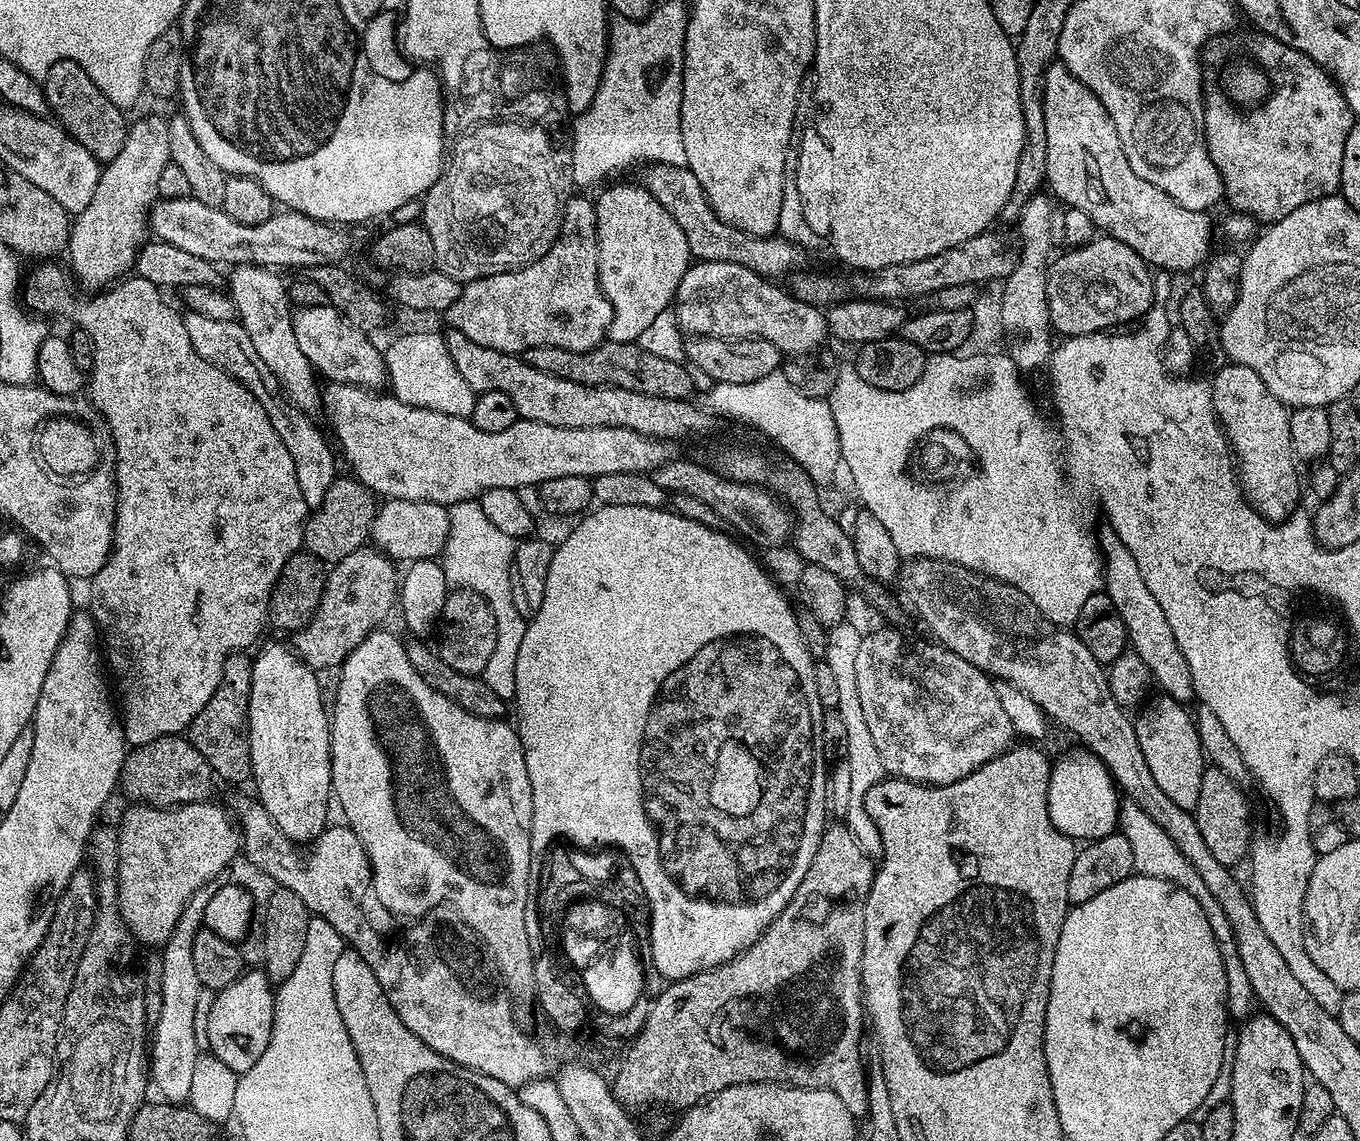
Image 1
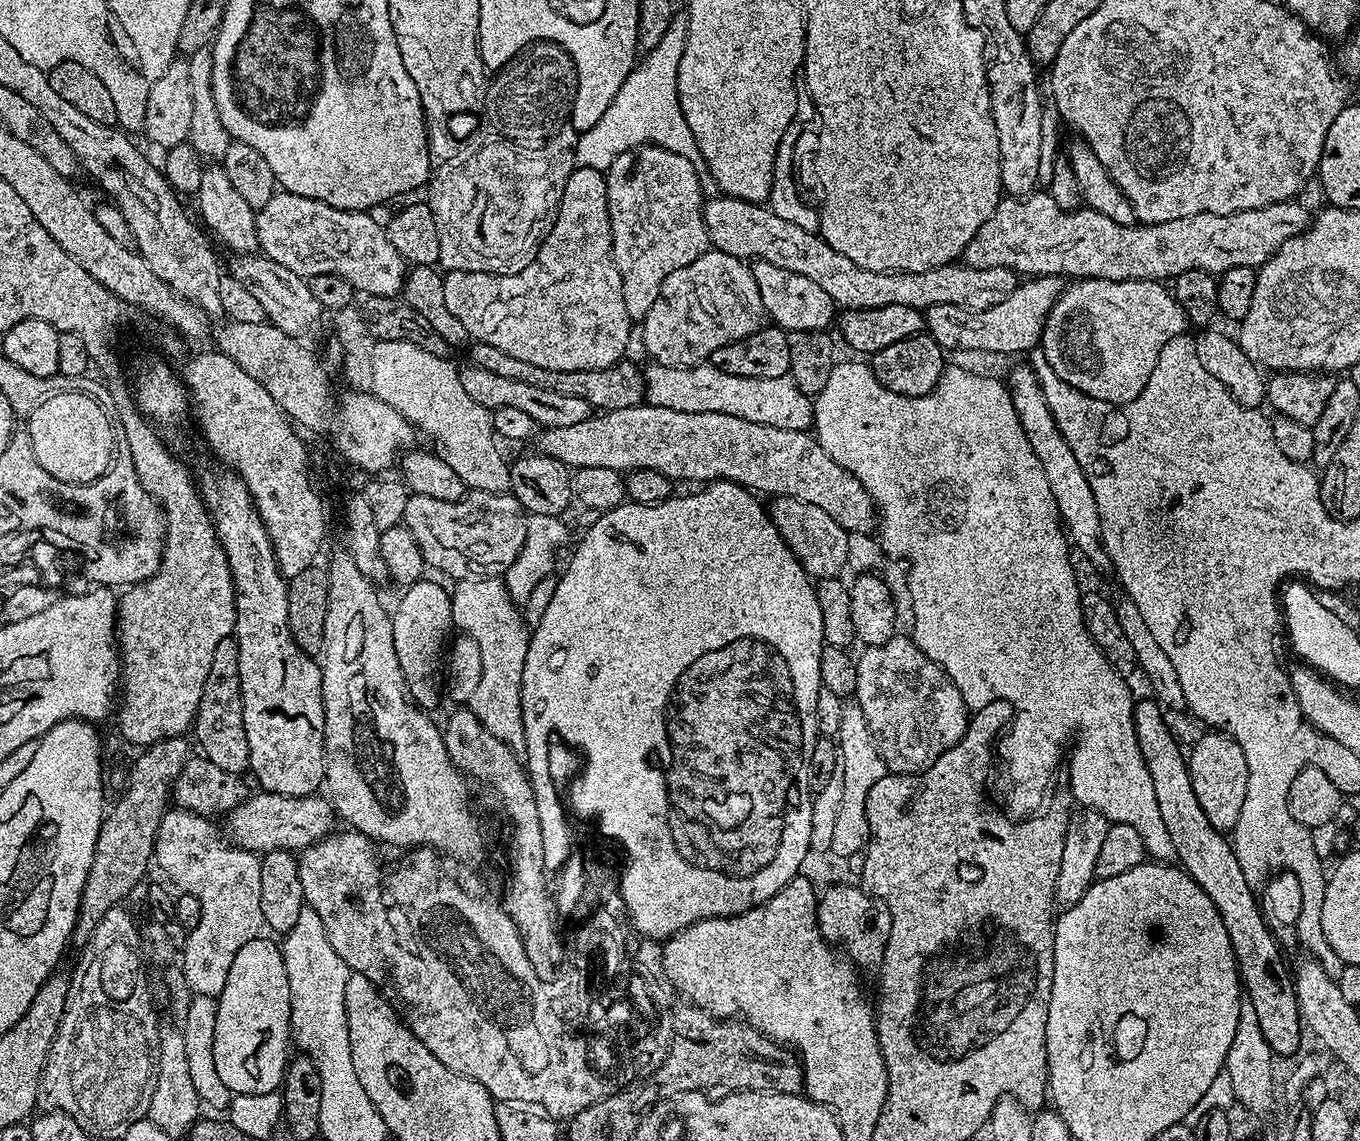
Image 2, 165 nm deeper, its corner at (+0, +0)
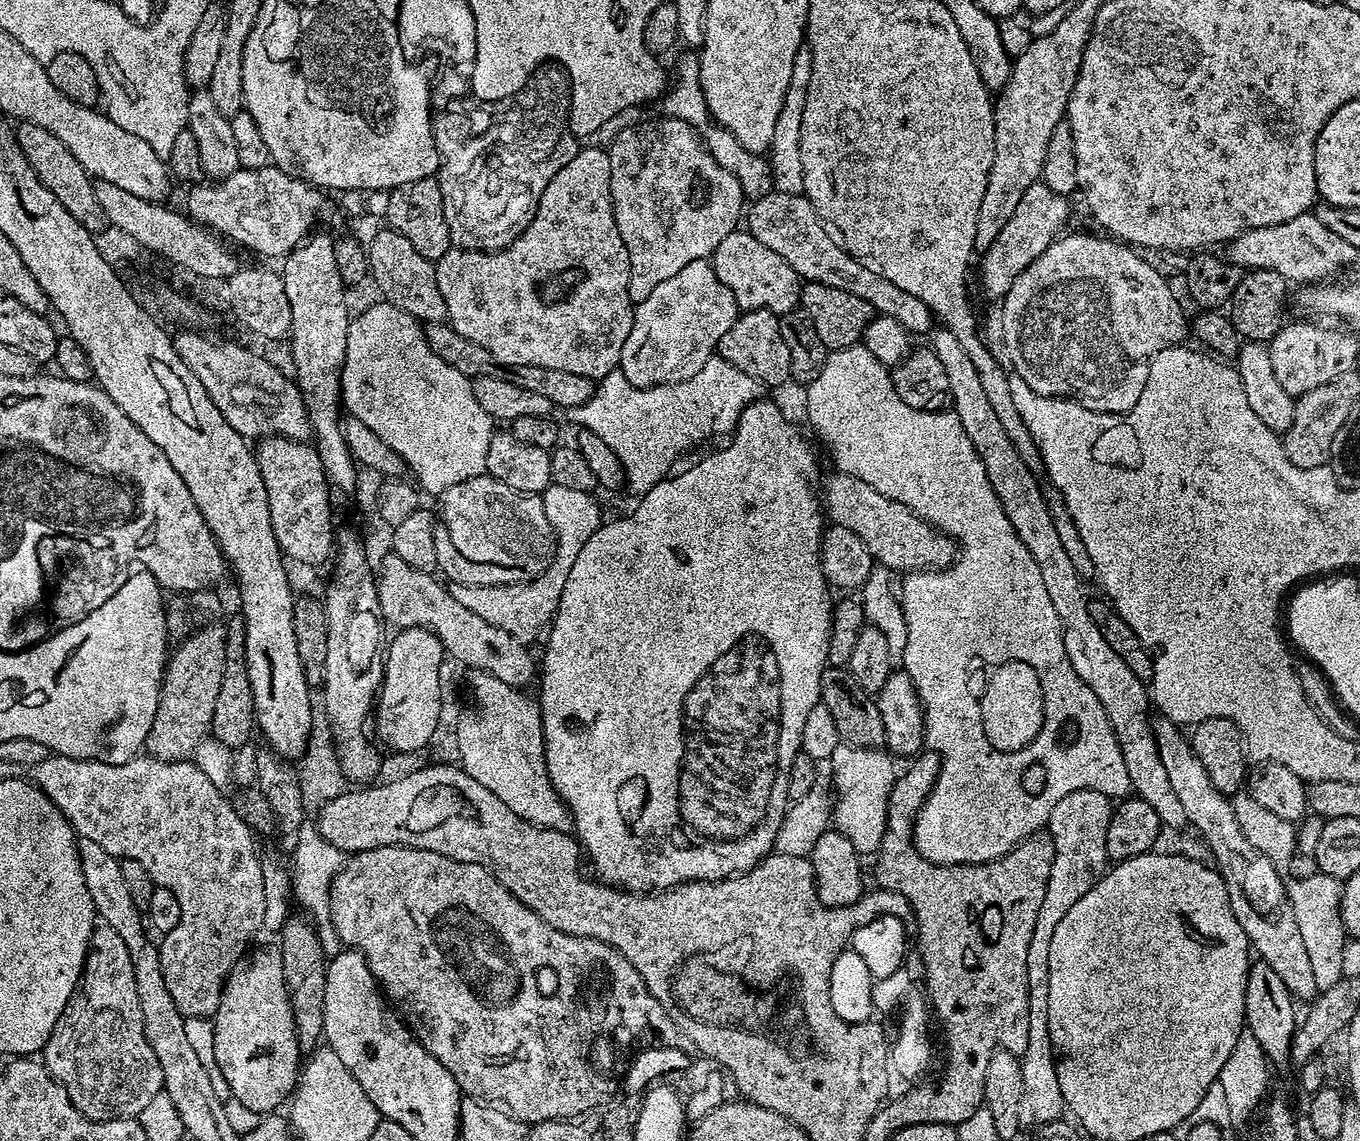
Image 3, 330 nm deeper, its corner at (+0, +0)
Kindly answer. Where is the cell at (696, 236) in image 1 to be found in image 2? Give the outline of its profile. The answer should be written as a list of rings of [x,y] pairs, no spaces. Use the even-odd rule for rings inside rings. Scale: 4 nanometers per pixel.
[[[713,196],[705,203],[704,221],[708,231],[708,243],[715,251],[725,252],[734,258],[745,262],[765,260],[770,266],[782,266],[782,270],[790,270],[794,274],[802,274],[802,278],[811,278],[818,282],[826,294],[841,309],[849,308],[881,308],[882,306],[910,306],[927,310],[930,306],[962,306],[966,310],[990,310],[990,306],[998,306],[1014,294],[1018,283],[1018,276],[1010,269],[1002,266],[990,266],[990,270],[978,270],[963,262],[943,264],[934,270],[925,272],[875,272],[858,266],[858,262],[850,262],[846,254],[838,254],[834,246],[830,246],[824,237],[802,230],[802,226],[794,226],[794,222],[786,222],[786,218],[778,218],[771,207],[764,204],[751,204],[733,196]]]

